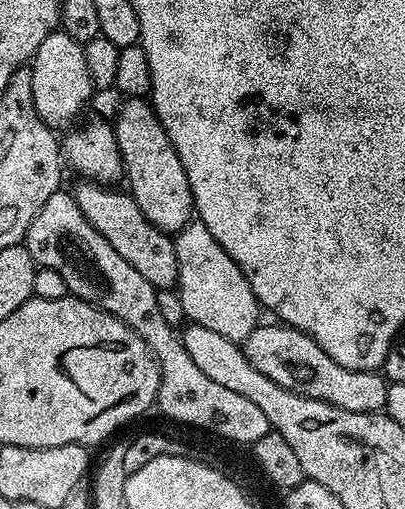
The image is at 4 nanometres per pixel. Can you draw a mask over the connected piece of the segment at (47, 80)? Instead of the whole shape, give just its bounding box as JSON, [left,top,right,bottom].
[30,30,94,130]

